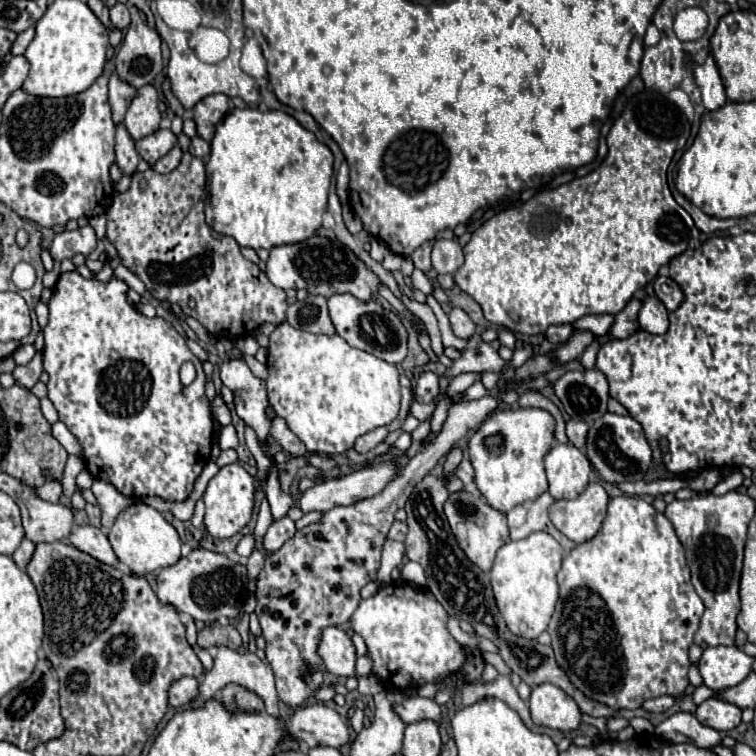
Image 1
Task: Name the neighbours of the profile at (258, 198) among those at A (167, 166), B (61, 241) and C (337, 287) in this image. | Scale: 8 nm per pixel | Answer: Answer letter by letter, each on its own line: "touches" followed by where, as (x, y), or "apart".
A: apart
B: apart
C: touches (294, 242)

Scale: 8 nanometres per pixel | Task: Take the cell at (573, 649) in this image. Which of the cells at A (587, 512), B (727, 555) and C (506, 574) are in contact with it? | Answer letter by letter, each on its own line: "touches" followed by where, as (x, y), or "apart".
A: touches (600, 525)
B: touches (689, 571)
C: touches (557, 598)

